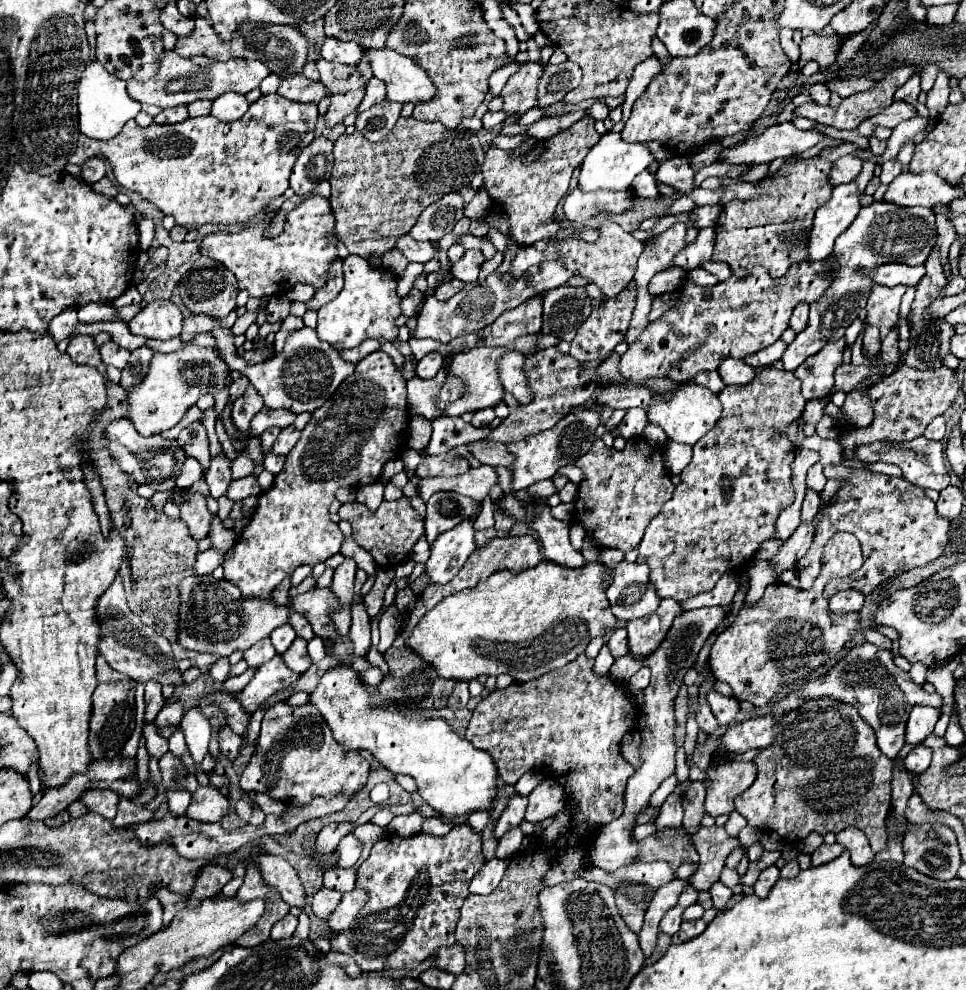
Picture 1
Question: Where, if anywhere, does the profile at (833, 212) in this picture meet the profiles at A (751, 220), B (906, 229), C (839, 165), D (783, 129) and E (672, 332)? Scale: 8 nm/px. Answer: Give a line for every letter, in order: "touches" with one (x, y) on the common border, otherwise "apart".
A: touches (812, 224)
B: touches (844, 231)
C: touches (844, 183)
D: apart
E: touches (819, 261)

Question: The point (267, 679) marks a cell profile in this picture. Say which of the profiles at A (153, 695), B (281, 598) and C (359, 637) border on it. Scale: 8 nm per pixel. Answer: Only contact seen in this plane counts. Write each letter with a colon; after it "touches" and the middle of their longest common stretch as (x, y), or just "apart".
A: apart
B: apart
C: apart

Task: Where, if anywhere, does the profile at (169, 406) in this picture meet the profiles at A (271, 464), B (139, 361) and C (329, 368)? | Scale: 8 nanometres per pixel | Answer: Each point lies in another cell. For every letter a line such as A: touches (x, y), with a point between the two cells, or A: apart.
A: apart
B: touches (144, 376)
C: touches (222, 359)

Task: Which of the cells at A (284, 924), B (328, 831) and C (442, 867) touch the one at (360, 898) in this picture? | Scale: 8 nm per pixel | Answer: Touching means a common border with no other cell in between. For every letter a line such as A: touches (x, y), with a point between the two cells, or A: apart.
A: apart
B: apart
C: touches (358, 912)

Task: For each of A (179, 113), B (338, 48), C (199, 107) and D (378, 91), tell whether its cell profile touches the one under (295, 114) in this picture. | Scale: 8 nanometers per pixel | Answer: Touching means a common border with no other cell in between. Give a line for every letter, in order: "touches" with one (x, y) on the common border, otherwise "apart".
A: touches (171, 123)
B: apart
C: touches (200, 116)
D: apart

